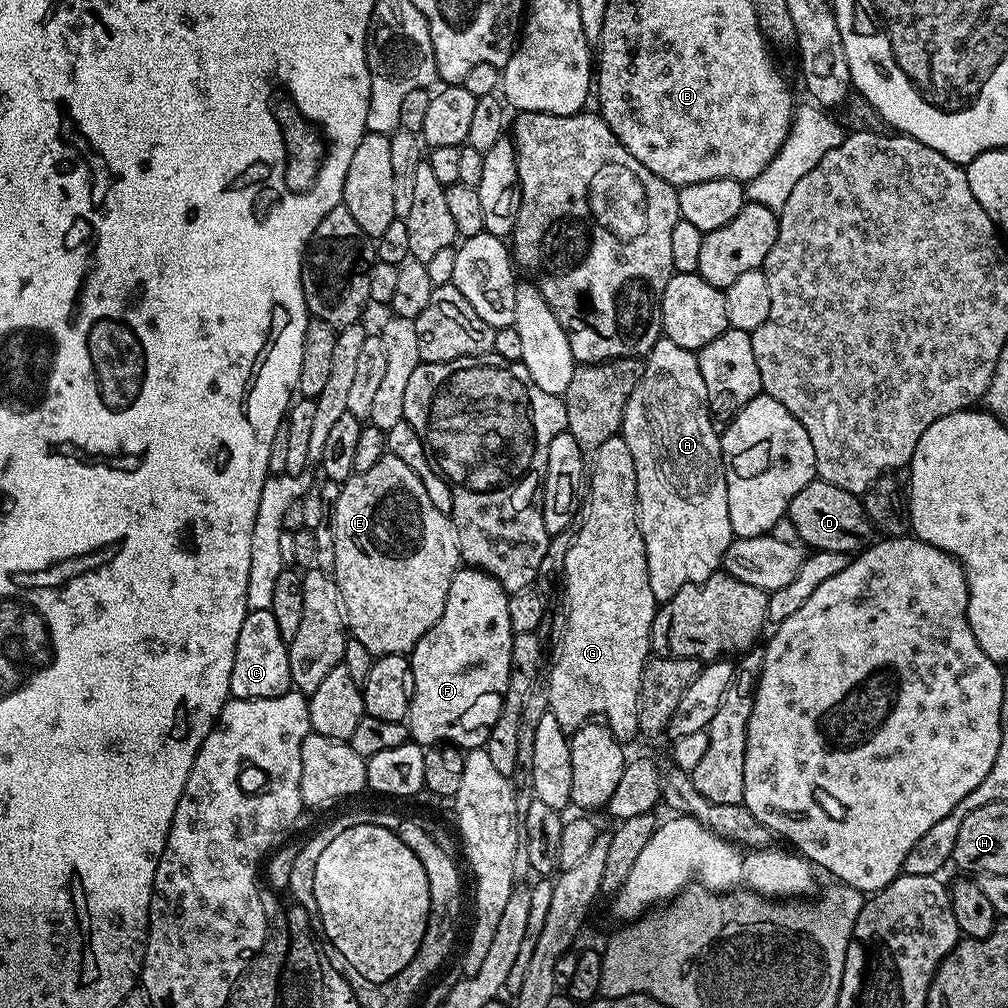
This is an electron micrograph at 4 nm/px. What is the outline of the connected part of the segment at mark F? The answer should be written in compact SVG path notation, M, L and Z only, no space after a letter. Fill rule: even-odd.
M464 566L454 574L454 578L450 582L450 594L446 594L446 606L442 610L442 618L438 618L438 622L417 642L416 647L410 653L414 690L412 691L412 705L408 708L406 723L411 739L415 743L421 746L431 746L443 742L455 744L461 750L482 748L487 745L490 730L494 726L494 722L498 722L498 714L504 705L504 692L508 688L508 679L512 669L512 638L514 633L510 626L508 597L509 593L504 591L504 587L490 574L480 571L479 568Z

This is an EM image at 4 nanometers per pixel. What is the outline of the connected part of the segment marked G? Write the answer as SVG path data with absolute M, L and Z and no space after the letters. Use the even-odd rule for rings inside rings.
M623 435L606 438L606 442L598 446L590 460L590 488L591 484L592 493L586 496L586 511L572 536L570 550L566 550L562 589L568 617L564 620L564 633L560 636L560 649L556 652L552 672L547 673L548 711L558 718L558 726L569 734L593 718L602 718L617 740L629 742L637 739L640 730L640 683L644 666L650 659L652 623L658 601L654 598L654 590L650 590L646 546L636 523L634 458L630 458L630 446L626 446Z

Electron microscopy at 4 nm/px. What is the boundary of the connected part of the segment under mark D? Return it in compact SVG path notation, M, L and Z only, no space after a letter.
M819 478L811 480L794 494L786 515L794 524L794 530L798 530L800 543L818 552L856 554L874 536L874 527L864 509L863 499L855 492L847 492Z

